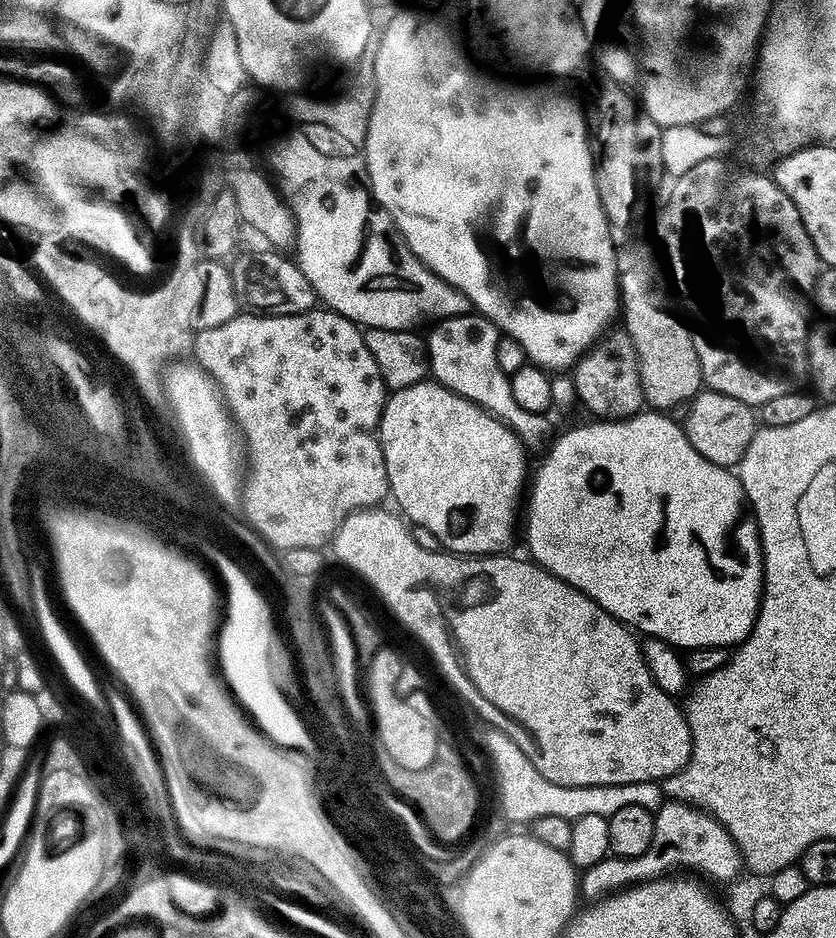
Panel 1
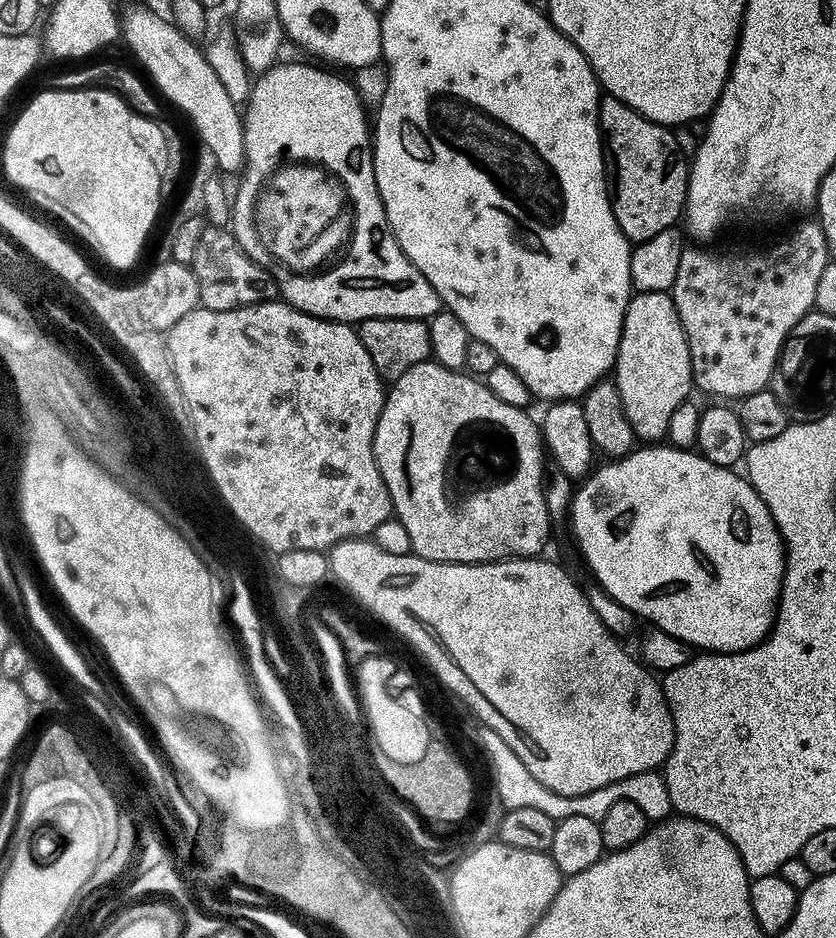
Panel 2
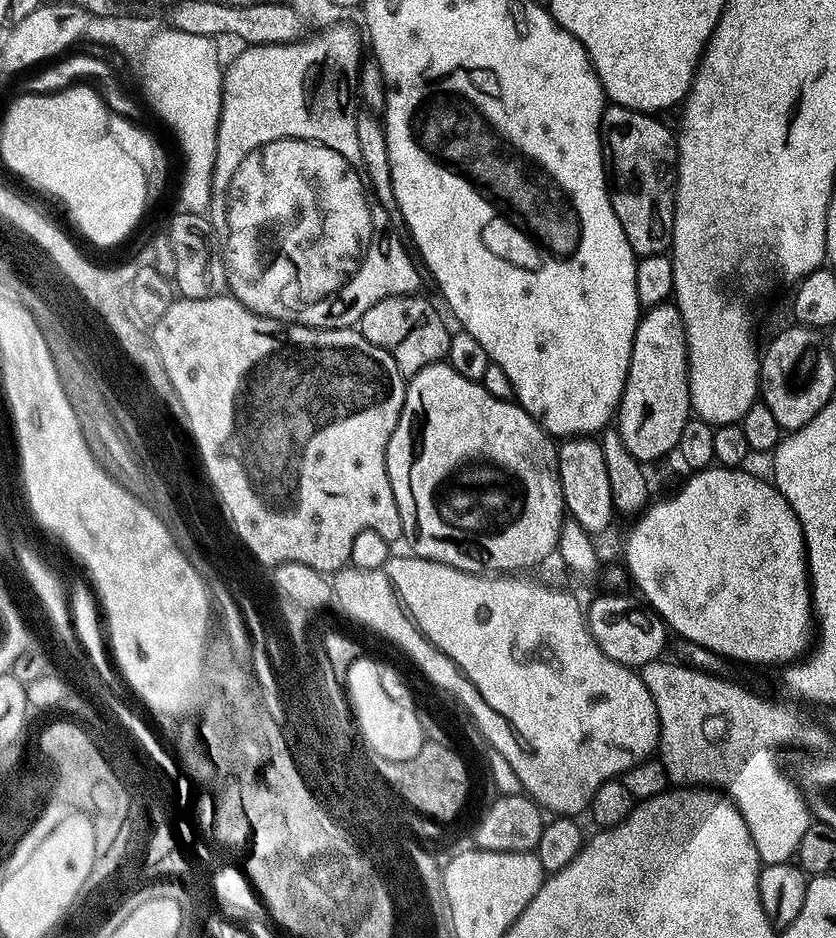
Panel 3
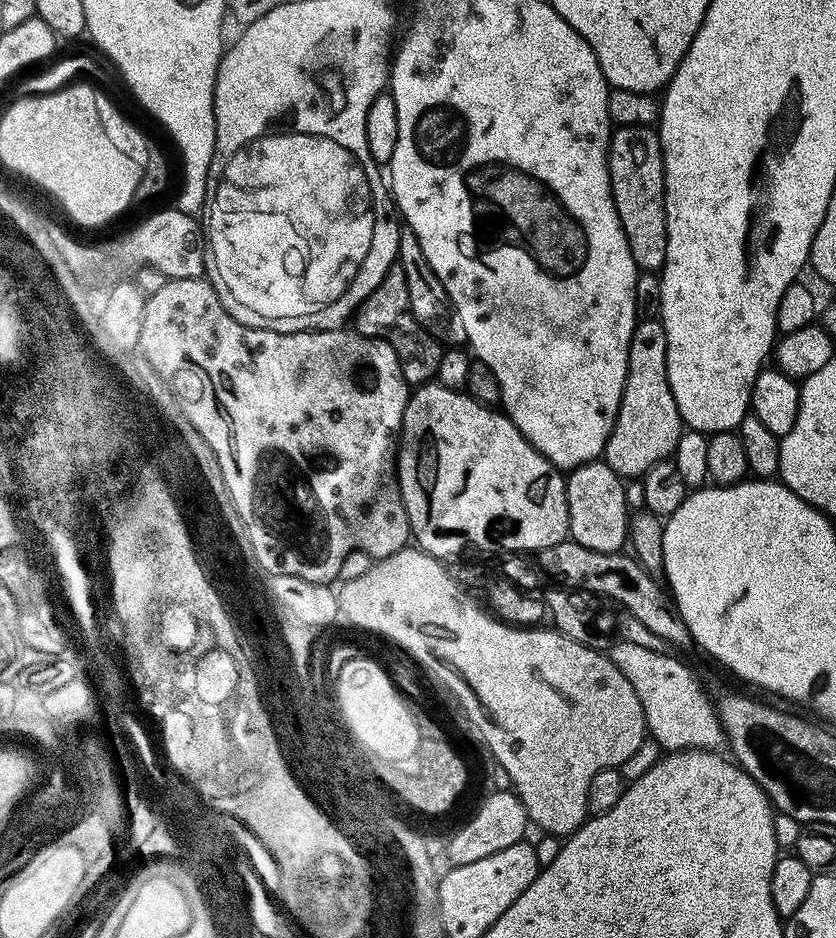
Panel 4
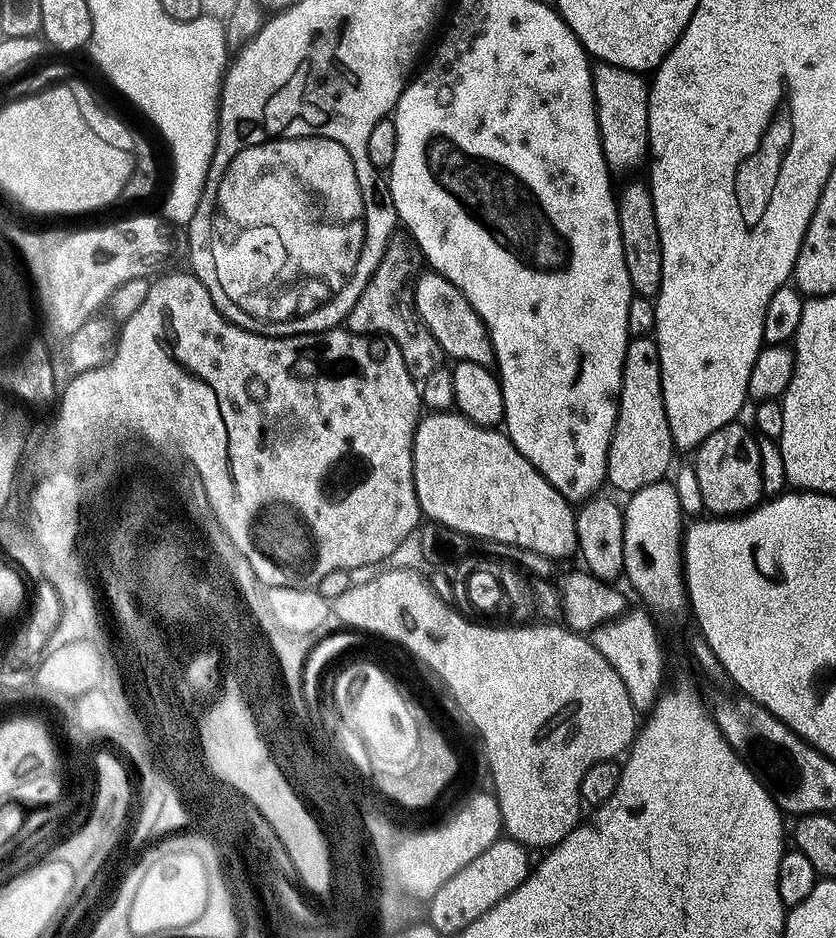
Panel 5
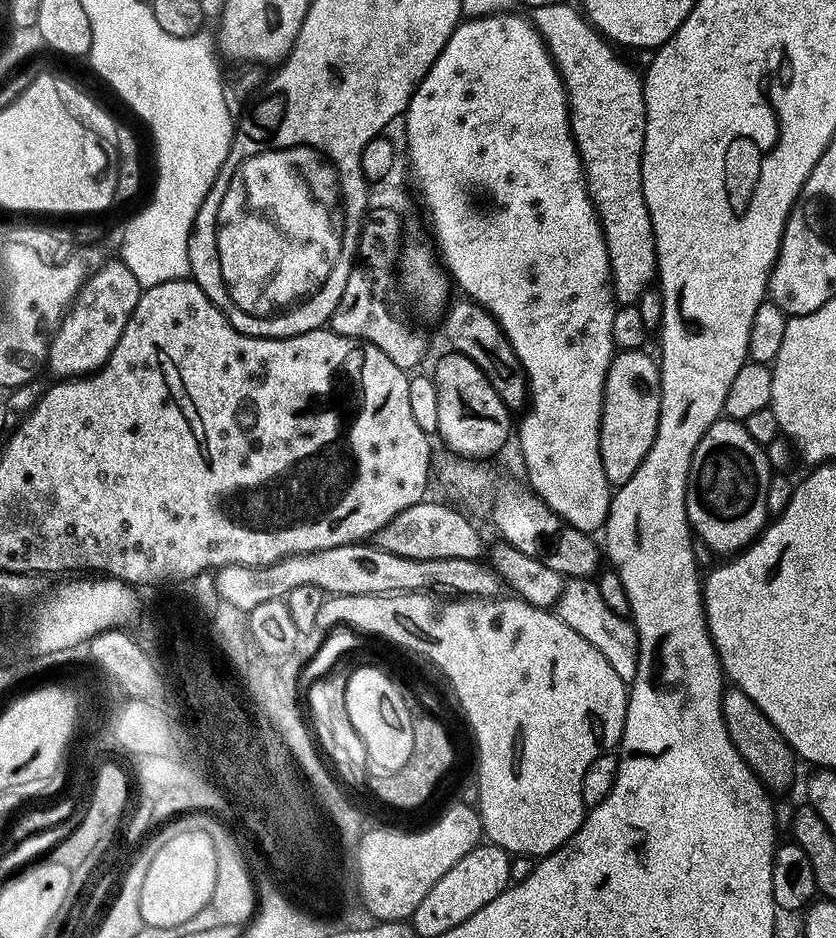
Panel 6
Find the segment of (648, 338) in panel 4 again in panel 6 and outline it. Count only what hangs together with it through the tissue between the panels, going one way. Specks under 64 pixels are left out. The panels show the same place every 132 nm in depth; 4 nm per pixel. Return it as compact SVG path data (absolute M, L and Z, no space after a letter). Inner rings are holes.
M628 348L625 352L617 351L613 355L606 382L604 383L604 401L602 402L602 418L600 419L600 453L602 454L602 470L606 470L609 484L619 486L634 478L634 470L642 466L646 454L650 454L650 446L654 446L654 438L658 434L658 418L660 417L660 366L655 355L647 356L636 348Z

